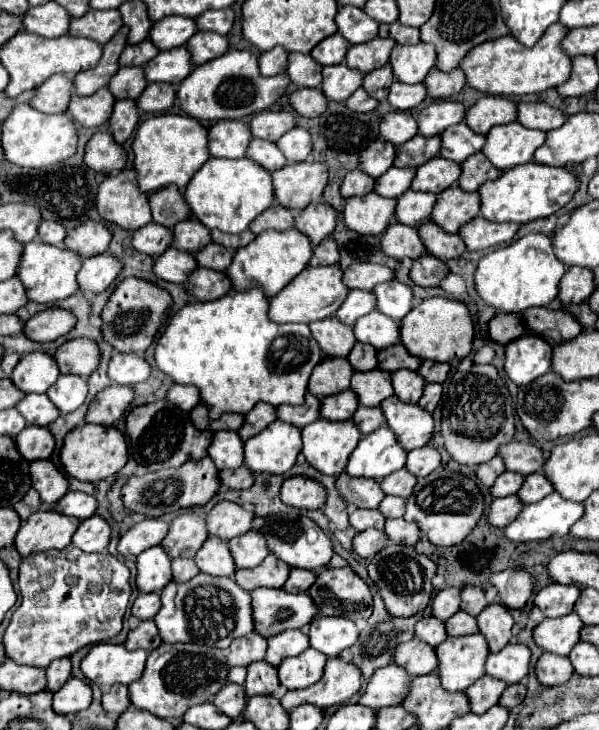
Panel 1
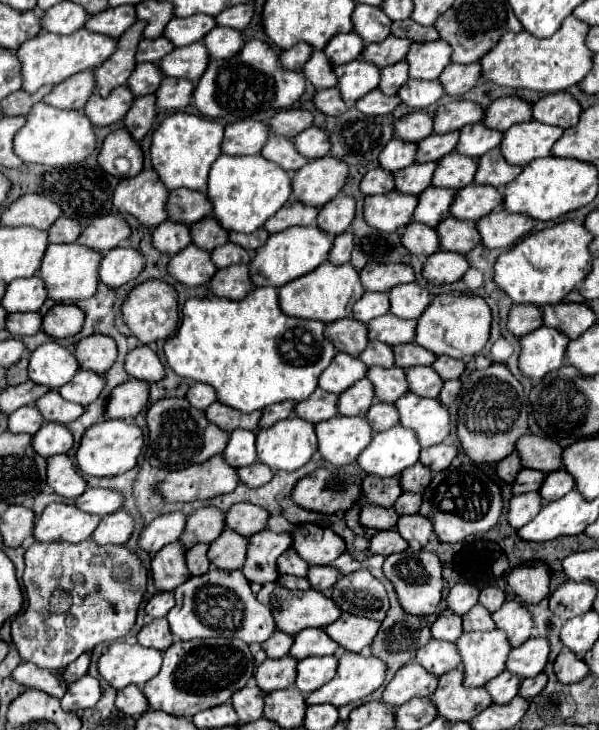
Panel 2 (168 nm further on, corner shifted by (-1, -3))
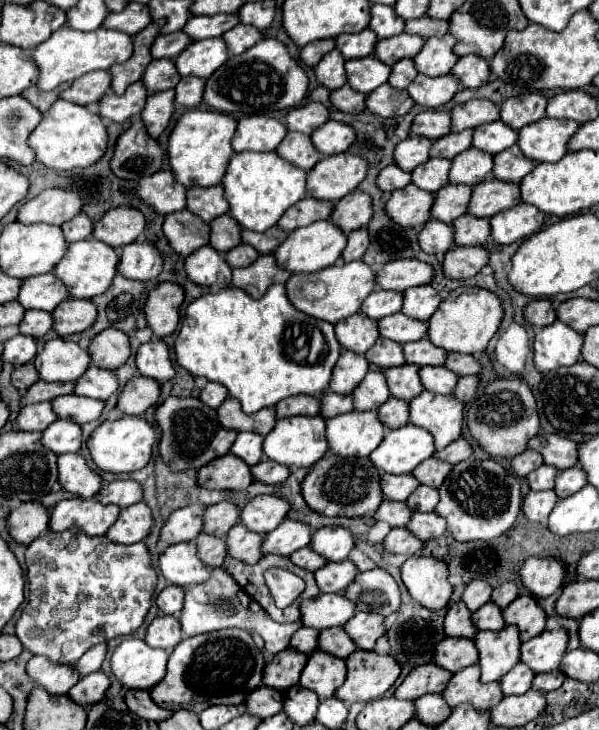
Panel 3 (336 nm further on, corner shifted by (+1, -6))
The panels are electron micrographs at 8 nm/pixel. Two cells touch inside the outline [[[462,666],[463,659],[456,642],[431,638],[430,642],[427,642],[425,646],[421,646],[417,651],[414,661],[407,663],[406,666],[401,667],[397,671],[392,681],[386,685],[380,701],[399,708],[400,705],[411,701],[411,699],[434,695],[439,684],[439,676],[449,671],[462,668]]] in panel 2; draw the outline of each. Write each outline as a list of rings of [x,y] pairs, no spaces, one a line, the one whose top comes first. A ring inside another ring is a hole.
[[[431,638],[425,646],[421,646],[414,657],[414,661],[437,677],[463,666],[463,659],[456,642],[434,638]]]
[[[411,661],[401,667],[392,681],[386,685],[380,701],[399,708],[411,699],[434,695],[438,684],[437,675],[433,675],[419,663]]]

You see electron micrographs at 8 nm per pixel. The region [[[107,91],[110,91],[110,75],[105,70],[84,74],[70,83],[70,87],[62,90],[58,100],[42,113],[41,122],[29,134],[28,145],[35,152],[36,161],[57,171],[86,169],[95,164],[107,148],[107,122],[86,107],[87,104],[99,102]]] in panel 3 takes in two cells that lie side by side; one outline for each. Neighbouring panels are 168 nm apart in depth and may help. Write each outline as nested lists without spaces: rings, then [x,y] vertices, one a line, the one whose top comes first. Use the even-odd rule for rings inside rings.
[[[93,71],[75,79],[70,87],[60,92],[58,99],[87,107],[87,104],[99,102],[107,91],[110,91],[109,72]]]
[[[58,99],[52,103],[49,110],[42,113],[41,122],[29,134],[28,145],[35,152],[36,161],[43,163],[47,168],[57,171],[86,169],[95,164],[106,151],[108,144],[106,125],[107,122],[90,112],[86,106]]]

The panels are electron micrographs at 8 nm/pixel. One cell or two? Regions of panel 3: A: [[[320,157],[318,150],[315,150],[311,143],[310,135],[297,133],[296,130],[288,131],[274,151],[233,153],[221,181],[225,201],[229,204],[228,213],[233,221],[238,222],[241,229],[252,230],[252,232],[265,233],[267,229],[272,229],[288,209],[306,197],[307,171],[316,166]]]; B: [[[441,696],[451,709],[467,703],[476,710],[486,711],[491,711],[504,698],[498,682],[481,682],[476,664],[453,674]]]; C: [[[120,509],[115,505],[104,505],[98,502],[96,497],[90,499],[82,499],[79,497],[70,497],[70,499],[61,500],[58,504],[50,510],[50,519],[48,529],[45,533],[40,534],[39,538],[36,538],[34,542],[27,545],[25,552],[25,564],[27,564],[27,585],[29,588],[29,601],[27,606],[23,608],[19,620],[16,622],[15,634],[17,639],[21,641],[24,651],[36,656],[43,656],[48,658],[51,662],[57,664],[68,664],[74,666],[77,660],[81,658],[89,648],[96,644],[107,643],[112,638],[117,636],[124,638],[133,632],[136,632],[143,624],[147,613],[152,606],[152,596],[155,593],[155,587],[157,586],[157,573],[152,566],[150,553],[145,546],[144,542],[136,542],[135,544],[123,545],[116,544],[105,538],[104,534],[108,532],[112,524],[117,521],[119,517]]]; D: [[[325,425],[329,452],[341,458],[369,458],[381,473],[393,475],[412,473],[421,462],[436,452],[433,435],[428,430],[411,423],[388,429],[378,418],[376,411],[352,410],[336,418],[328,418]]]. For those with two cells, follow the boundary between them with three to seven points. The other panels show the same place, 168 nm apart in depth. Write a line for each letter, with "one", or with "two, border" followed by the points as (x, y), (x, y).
A: two, border (274, 150), (286, 161), (306, 171)
B: one
C: two, border (48, 529), (63, 531), (75, 528), (91, 536), (103, 535)
D: two, border (388, 429), (384, 433), (382, 440), (368, 457)

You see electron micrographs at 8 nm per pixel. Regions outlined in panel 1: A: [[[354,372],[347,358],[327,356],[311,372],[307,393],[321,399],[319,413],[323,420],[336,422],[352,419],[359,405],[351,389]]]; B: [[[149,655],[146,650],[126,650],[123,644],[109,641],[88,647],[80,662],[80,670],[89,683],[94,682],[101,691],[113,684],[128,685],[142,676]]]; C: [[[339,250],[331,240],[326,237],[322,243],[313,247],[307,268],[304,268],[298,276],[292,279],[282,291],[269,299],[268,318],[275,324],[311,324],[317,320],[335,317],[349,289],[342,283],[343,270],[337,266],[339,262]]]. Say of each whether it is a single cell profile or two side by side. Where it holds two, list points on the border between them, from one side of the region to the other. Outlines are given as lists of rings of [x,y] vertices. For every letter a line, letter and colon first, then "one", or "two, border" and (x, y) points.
A: two, border (350, 389), (344, 389), (337, 394), (326, 395), (321, 399)
B: one
C: two, border (336, 265), (321, 265), (307, 267)

